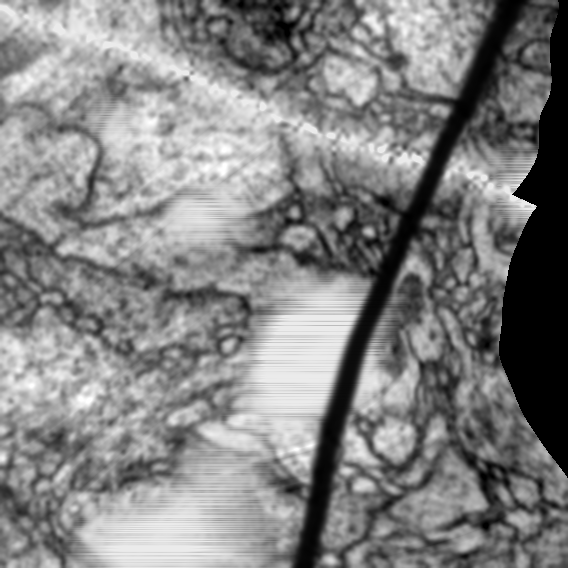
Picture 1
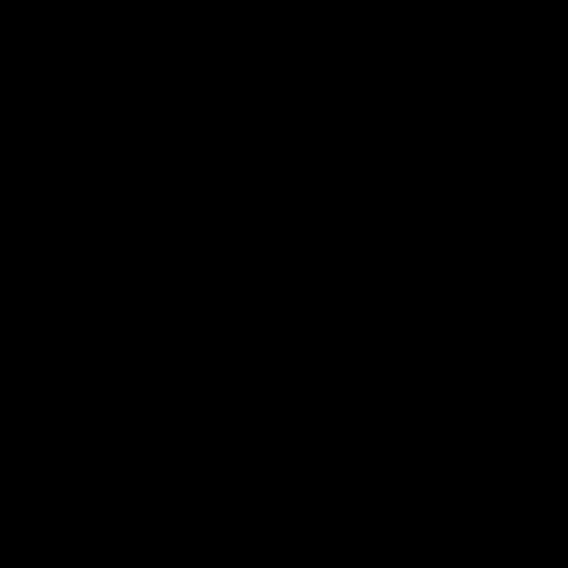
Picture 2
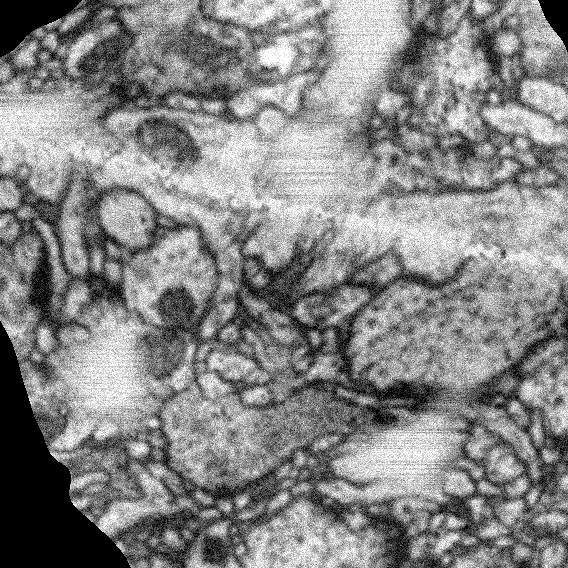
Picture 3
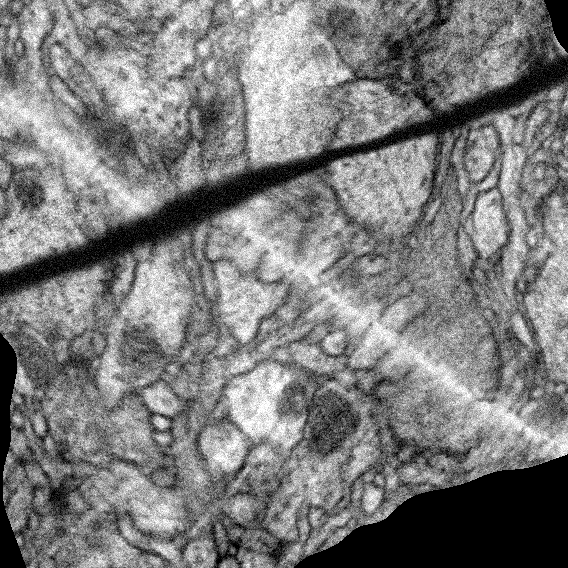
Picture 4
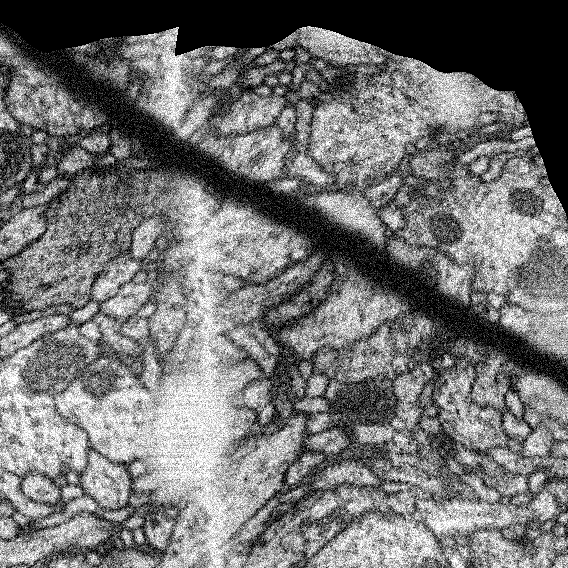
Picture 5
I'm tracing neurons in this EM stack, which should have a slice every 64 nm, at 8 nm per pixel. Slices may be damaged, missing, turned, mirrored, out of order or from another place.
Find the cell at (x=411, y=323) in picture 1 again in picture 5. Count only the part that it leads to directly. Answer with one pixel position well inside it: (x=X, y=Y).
(x=31, y=433)

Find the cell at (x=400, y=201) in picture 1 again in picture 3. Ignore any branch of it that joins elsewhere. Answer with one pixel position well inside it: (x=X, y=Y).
(x=221, y=446)

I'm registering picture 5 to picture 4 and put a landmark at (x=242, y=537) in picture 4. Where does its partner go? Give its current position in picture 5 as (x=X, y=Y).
(x=24, y=502)

